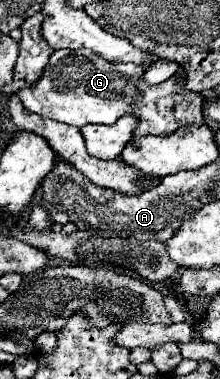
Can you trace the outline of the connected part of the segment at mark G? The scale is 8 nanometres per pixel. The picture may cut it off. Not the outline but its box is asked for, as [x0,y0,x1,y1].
[19,50,203,136]

